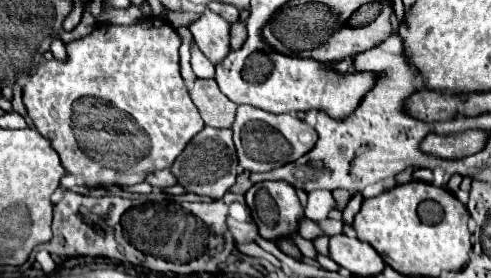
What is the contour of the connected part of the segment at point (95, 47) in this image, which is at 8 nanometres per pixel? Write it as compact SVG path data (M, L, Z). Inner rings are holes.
M148 17L130 27L102 23L90 35L66 45L66 61L52 59L38 67L22 89L22 103L34 129L50 139L58 151L66 173L82 177L86 187L124 187L138 185L146 181L148 173L168 169L176 161L190 139L204 127L180 77L178 49L180 37L176 29L158 17ZM124 135L128 135L128 143L120 141Z

